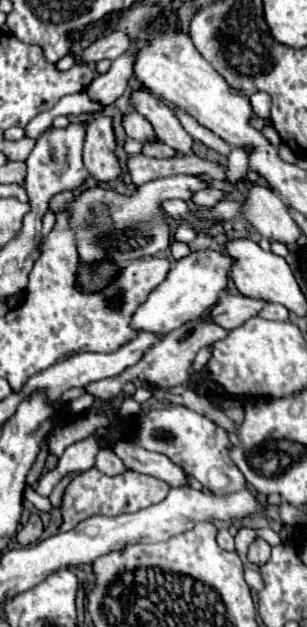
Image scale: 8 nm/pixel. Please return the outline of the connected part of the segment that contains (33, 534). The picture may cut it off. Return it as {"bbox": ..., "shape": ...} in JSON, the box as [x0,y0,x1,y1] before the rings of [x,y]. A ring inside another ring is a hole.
{"bbox":[17,514,43,546],"shape":[[[33,514],[33,516],[29,518],[29,522],[17,532],[17,542],[19,542],[21,546],[29,546],[29,544],[37,542],[37,540],[41,538],[41,534],[43,534],[41,518],[39,518],[39,514]]]}

